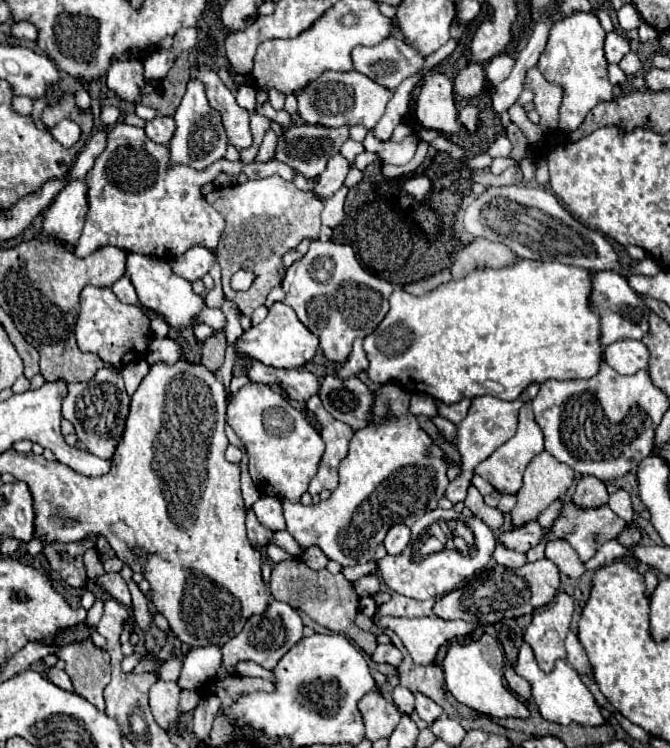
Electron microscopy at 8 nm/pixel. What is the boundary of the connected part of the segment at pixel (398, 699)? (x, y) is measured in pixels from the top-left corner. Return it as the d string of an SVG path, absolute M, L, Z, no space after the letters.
M395 687L395 691L393 691L393 701L395 701L395 705L397 705L397 709L401 711L401 713L405 713L405 715L411 715L413 713L413 707L415 707L415 697L413 697L413 693L407 689L407 687Z

